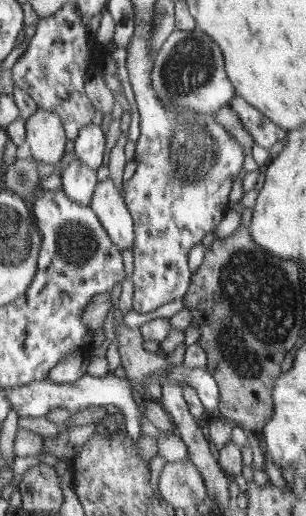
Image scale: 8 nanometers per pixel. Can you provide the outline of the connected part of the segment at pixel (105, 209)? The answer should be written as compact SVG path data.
M112 178L96 184L91 201L92 211L107 228L107 234L124 249L133 249L135 245L135 222L131 210L126 209L118 189L112 185Z

